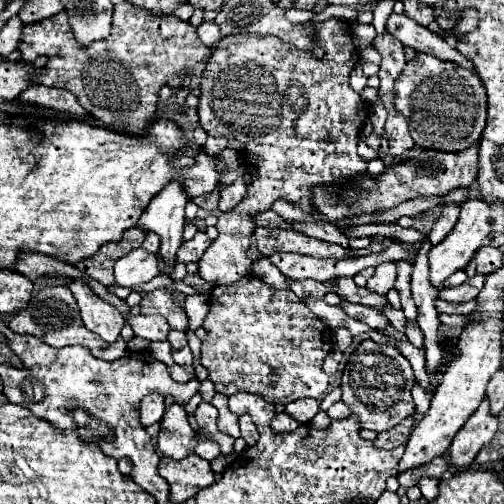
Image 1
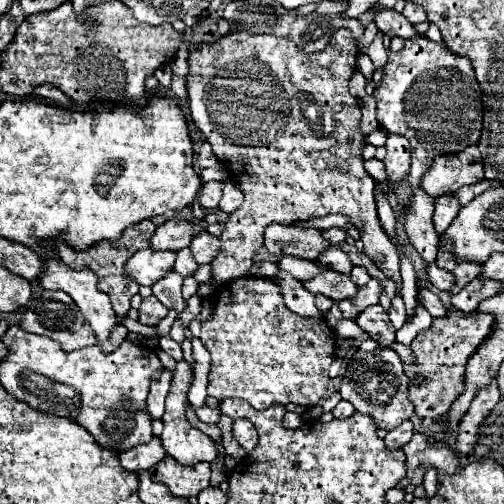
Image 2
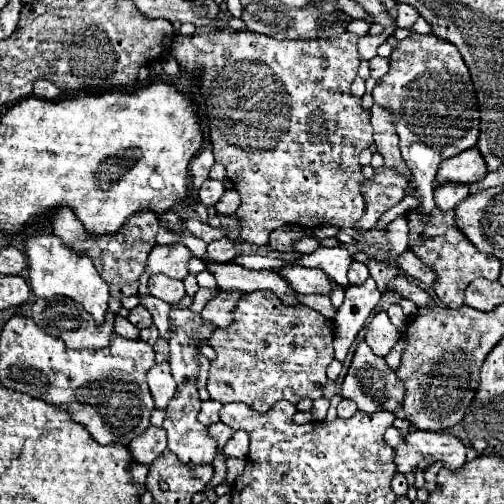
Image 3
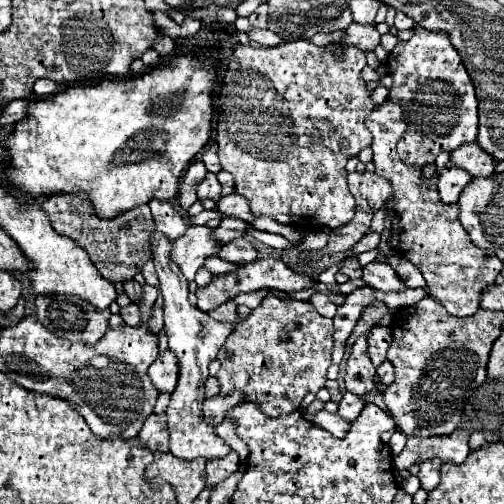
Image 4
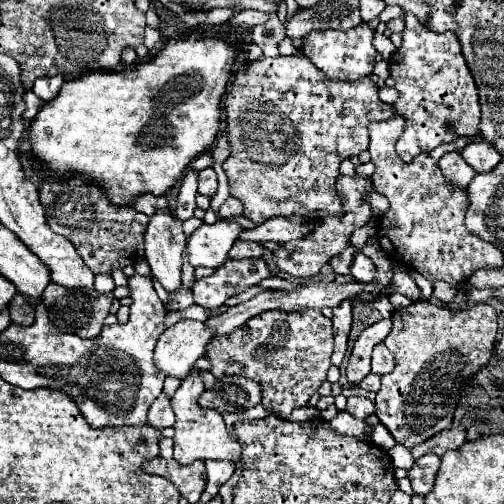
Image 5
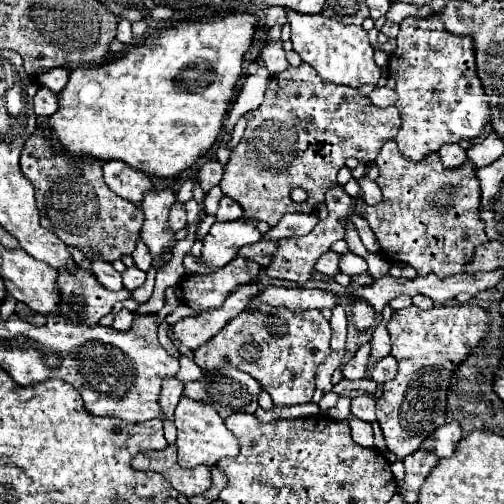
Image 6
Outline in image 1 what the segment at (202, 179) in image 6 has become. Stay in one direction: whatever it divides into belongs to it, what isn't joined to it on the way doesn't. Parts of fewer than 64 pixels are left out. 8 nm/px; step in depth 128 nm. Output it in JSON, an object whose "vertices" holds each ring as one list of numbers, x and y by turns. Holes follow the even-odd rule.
{"vertices":[[216,188,214,192,210,192,208,196,200,196,200,198,194,198,194,202,200,206,200,208,204,208,204,210,216,210,218,208,218,198,220,198,220,190]]}

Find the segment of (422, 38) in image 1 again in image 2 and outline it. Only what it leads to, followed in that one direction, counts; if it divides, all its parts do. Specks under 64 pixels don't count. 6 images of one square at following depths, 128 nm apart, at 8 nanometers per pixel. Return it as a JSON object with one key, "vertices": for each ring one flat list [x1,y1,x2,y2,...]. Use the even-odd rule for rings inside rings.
{"vertices":[[378,10,376,18,374,18,376,26,380,28,380,32,388,34,390,38,400,36,404,40,416,40,420,34,416,32,414,24,408,22,402,14,394,12,394,10]]}

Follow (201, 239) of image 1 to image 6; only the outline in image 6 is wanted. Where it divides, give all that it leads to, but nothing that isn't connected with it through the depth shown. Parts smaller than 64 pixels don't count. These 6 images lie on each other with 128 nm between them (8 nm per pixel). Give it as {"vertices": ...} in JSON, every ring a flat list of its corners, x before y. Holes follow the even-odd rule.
{"vertices":[[260,240,260,242,252,244,252,246,240,248,238,256,250,258,250,260,258,262,260,266,268,266,270,260,272,260,272,256,274,256,274,252,276,252,276,244,278,244,278,242,266,242,266,240]]}

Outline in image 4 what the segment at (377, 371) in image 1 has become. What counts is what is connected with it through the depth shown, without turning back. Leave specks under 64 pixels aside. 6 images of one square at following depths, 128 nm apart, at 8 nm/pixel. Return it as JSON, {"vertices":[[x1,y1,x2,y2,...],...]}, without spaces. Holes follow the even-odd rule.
{"vertices":[[366,334,360,336,352,350,350,350,350,358,348,358,348,366,346,366,346,390,354,392,356,396,364,398,372,392,378,392,378,374,374,364,368,358,368,346,366,346]]}

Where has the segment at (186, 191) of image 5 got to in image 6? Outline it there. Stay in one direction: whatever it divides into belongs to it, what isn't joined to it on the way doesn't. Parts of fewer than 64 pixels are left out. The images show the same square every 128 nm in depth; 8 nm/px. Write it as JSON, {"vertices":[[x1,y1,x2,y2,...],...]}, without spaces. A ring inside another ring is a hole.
{"vertices":[[174,202,172,204,172,210,170,210,170,228,174,232,178,232,180,228,184,228,188,224,186,220,186,210,184,210,184,204,182,202]]}

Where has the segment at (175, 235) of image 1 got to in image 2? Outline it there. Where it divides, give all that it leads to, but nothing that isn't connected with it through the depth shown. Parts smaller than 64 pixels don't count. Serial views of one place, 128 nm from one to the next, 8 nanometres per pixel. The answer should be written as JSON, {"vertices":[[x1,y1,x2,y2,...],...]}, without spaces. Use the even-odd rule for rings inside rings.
{"vertices":[[168,270,168,274,152,286,152,292,166,308,174,310,178,316,184,312,186,300,182,296,182,276,176,270]]}

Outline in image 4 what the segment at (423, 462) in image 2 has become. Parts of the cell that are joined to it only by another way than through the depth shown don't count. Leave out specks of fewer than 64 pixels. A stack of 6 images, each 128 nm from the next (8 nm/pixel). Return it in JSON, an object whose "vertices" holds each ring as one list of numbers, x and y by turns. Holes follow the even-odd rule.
{"vertices":[[454,430,448,436,432,436,432,438,420,438,412,436,408,438,404,450,394,456,394,468,396,470,408,470,414,464,420,464,428,458,442,458,444,462,462,464,468,456,468,432]]}

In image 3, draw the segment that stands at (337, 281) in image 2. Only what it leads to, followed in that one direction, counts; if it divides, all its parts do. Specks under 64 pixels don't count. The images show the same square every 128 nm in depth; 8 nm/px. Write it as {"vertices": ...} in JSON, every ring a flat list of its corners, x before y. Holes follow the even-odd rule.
{"vertices":[[286,266,278,270,292,288,300,294,324,294,330,296,334,290,334,280,316,268,302,268,302,266]]}

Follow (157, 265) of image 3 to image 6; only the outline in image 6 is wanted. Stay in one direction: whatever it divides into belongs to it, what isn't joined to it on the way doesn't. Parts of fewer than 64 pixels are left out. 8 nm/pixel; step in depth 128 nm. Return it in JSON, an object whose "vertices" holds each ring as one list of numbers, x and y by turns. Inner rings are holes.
{"vertices":[[232,220,232,222,214,222,210,232,206,234,206,238,202,240,202,262,208,264,208,268,218,270,222,266,226,266,232,258,236,258,238,248,246,246,246,244,256,244,260,242,262,234,256,228,256,220]]}

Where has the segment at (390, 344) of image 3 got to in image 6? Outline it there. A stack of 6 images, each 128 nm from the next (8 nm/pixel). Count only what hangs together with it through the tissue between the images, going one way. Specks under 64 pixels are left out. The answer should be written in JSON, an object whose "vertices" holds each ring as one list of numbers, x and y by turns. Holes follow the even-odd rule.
{"vertices":[[384,356,380,358,374,368,372,368,372,380,378,382,378,384,384,384,388,380,392,380,396,376,396,370,398,370,398,364,392,356]]}

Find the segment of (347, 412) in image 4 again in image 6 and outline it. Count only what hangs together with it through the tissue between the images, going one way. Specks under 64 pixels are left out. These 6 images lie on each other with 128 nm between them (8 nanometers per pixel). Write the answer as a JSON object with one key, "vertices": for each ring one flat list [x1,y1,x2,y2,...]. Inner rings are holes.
{"vertices":[[356,396,352,398,352,414,364,422,374,422,374,398,372,396]]}

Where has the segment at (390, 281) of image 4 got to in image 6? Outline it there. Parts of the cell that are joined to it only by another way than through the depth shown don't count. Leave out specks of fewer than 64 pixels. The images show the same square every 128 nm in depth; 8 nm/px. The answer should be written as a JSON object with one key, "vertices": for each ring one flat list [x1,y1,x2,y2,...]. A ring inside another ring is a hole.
{"vertices":[[346,252,340,258,340,272,348,274,348,276,358,276,358,274,366,274,368,272,368,264,362,256,354,254,354,252]]}

